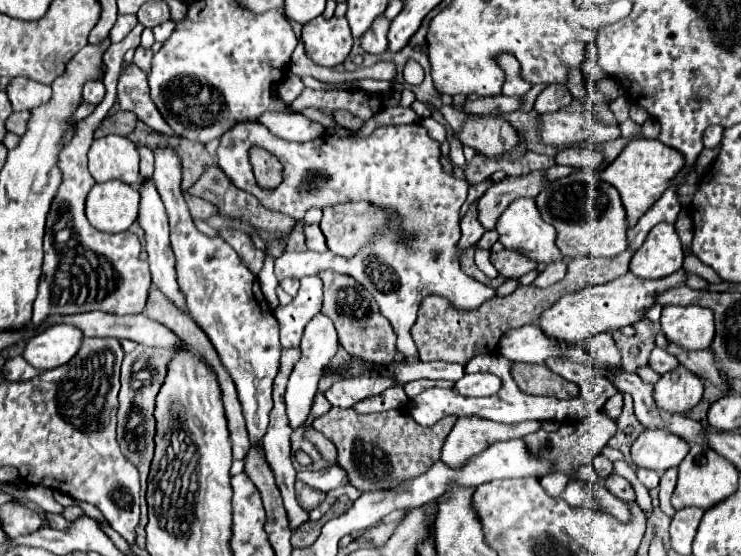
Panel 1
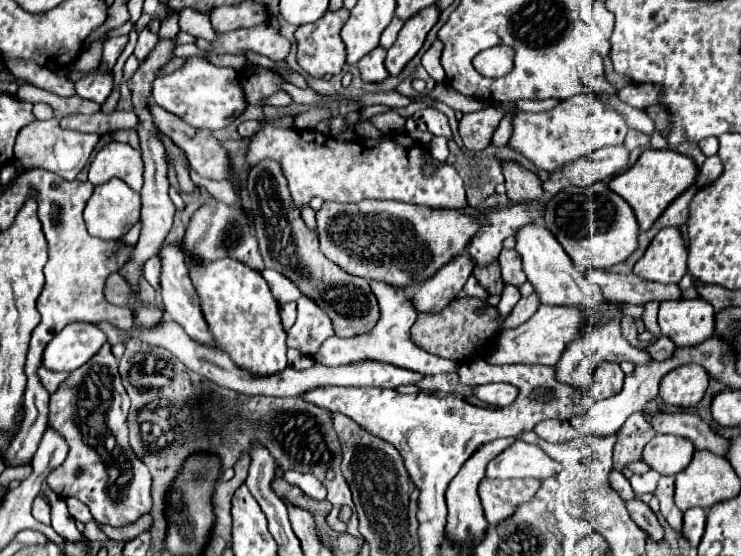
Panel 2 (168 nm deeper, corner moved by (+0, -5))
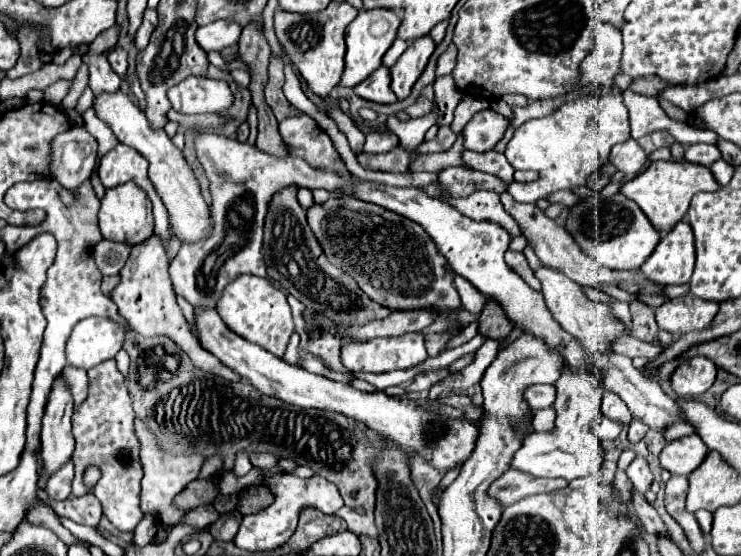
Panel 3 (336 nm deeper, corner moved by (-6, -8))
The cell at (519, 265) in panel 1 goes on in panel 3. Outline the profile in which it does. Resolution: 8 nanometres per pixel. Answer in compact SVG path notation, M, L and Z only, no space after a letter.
M507 252L505 254L505 262L533 288L533 290L541 290L541 284L539 284L539 280L537 280L537 276L533 274L533 270L529 268L529 264L527 264L527 260L525 260L525 256L521 254L521 252Z

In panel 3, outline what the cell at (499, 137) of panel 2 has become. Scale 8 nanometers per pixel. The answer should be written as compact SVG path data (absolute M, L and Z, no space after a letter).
M465 150L463 152L463 160L475 168L475 170L481 170L481 172L487 172L487 174L493 174L497 176L499 180L511 184L513 182L513 166L507 162L507 158L499 152L485 152L485 154L477 154L477 152L471 152L471 150Z

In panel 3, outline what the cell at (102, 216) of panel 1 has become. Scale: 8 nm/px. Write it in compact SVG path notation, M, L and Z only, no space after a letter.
M131 182L109 188L99 208L99 230L105 240L125 242L129 246L135 246L147 240L153 234L153 212L151 212L151 200L147 192L139 190L137 184L131 184Z

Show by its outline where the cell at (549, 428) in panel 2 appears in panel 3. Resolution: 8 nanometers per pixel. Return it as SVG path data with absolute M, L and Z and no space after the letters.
M543 408L533 414L533 428L537 432L549 432L549 430L553 430L553 424L555 424L555 410L553 408Z

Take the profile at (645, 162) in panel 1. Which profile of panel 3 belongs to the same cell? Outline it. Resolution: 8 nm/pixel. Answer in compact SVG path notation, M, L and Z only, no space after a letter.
M673 160L651 162L645 172L641 172L637 178L629 180L621 188L621 192L645 212L649 222L659 232L669 232L679 220L683 220L693 194L697 194L701 190L715 192L715 190L719 190L719 184L717 184L717 180L713 178L713 174L707 166L691 164L691 162L685 162L685 160L681 160L681 162L673 162Z

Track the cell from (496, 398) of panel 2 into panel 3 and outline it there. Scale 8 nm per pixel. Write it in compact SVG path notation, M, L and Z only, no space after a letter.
M535 384L535 386L531 386L531 388L525 390L525 400L531 404L533 410L553 406L555 396L557 396L555 388L547 386L547 384Z

